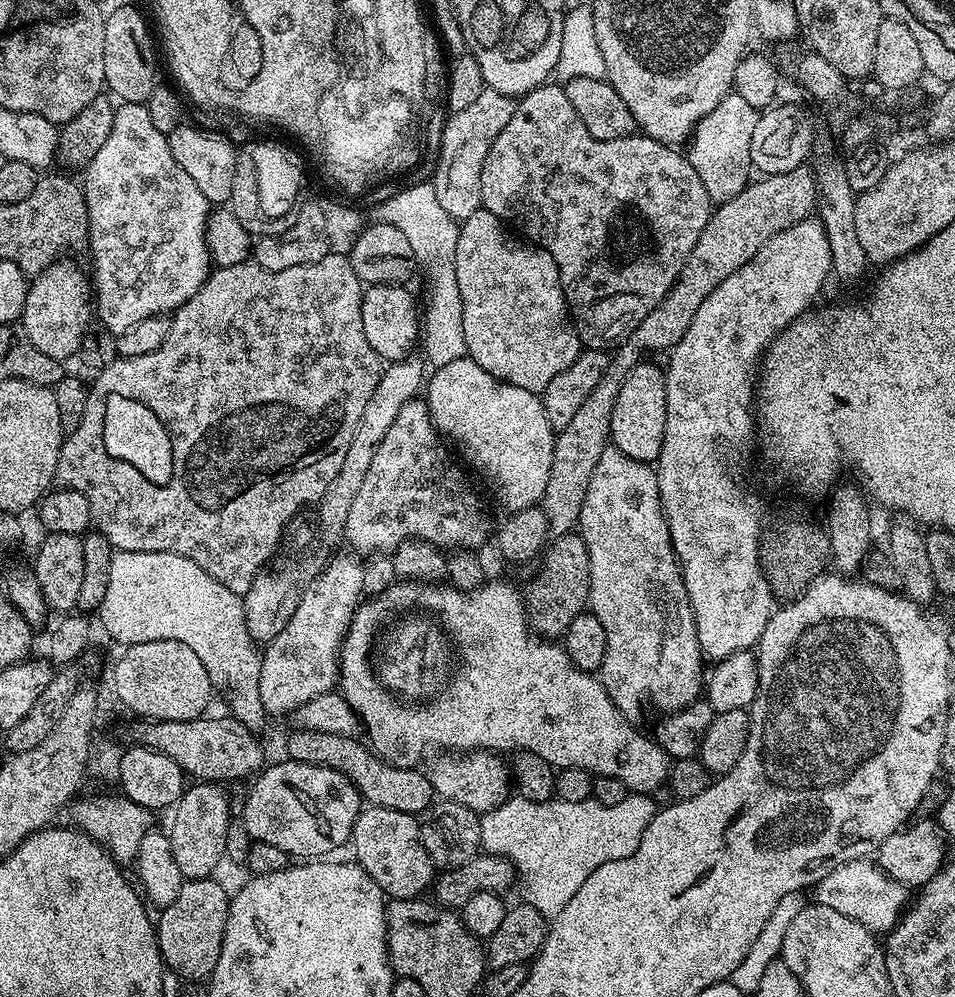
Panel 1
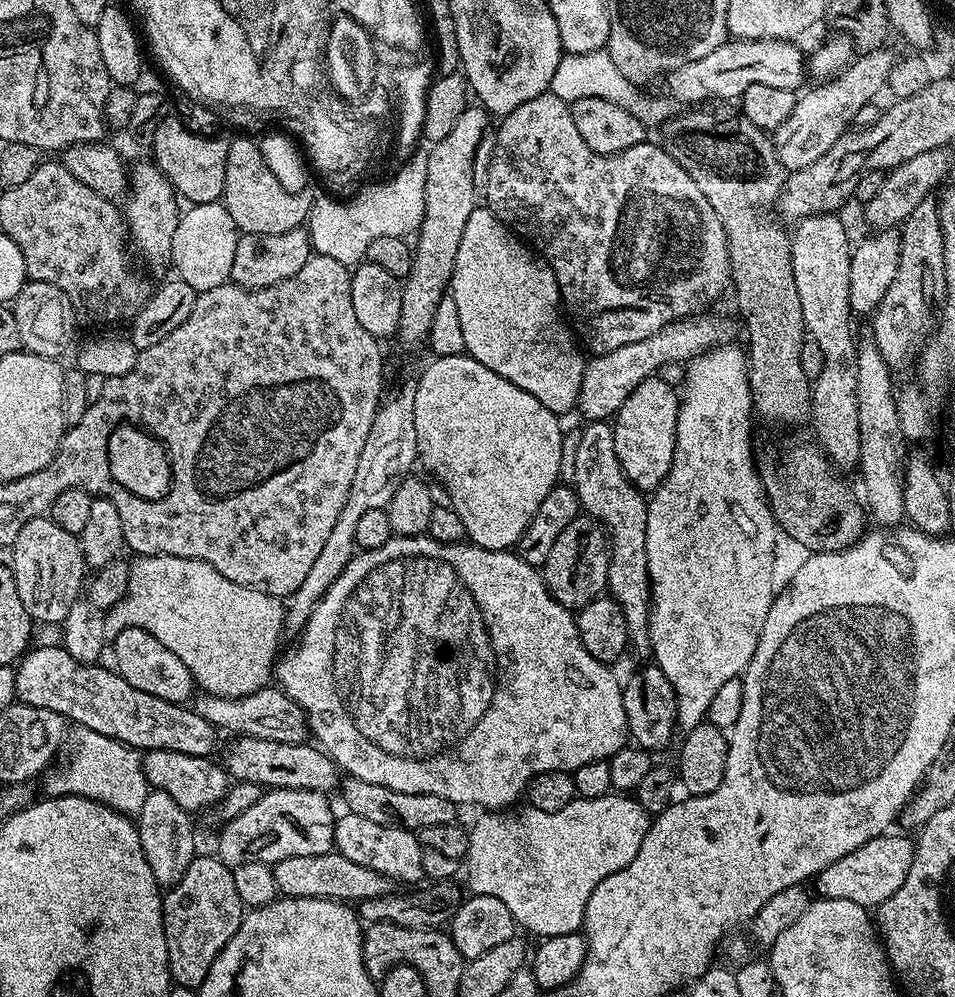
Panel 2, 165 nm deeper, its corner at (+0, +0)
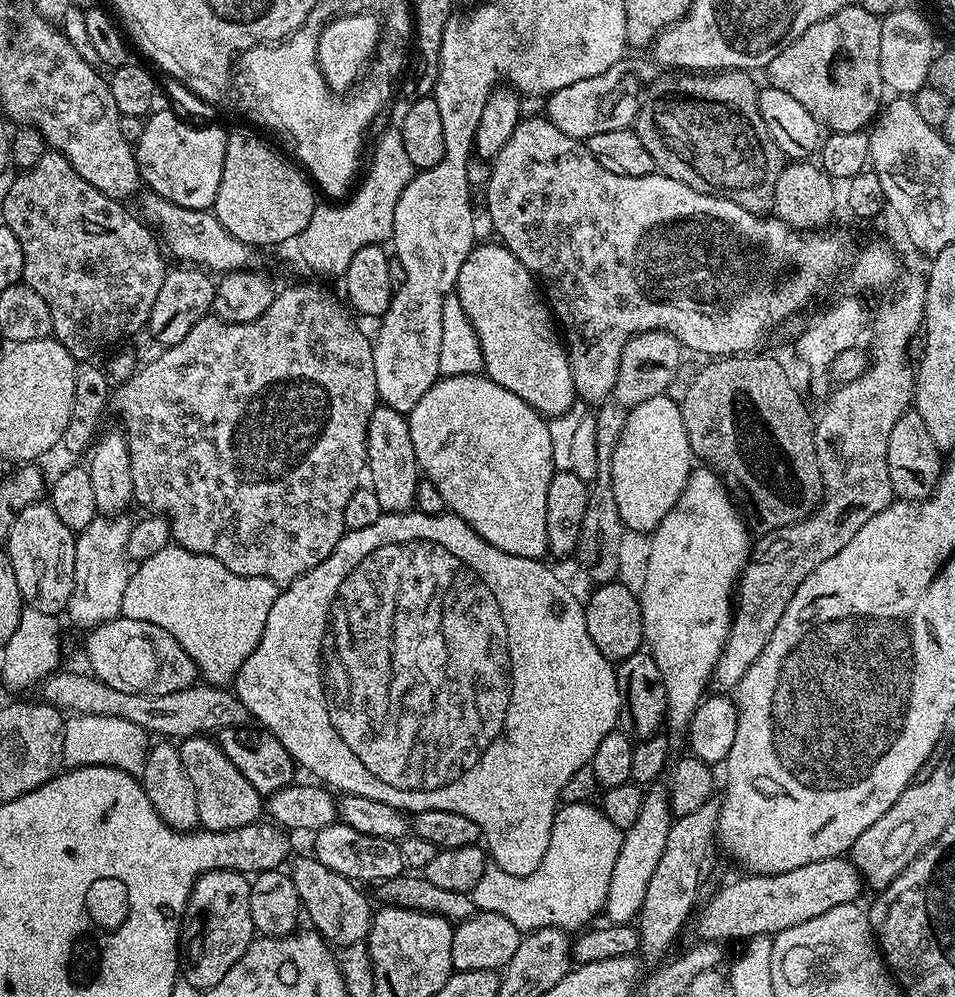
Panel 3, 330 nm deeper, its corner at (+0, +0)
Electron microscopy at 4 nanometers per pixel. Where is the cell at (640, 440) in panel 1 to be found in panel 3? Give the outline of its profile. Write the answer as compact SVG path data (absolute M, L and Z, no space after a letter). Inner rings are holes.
M663 394L635 406L626 418L613 456L614 495L625 529L651 534L678 502L693 467L692 447L679 403Z

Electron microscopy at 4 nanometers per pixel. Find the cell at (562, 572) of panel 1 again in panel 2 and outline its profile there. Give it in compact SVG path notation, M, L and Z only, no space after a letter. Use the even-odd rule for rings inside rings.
M586 514L576 517L558 534L549 557L542 566L544 584L551 596L562 606L579 610L601 595L608 583L611 545L604 526Z

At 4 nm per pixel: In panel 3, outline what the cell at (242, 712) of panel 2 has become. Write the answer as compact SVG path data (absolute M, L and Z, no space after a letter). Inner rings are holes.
M57 670L43 681L43 688L43 699L65 713L78 716L106 714L122 718L126 722L134 722L134 726L142 726L145 732L156 738L219 734L223 728L240 728L243 720L246 720L244 707L236 697L235 691L207 682L197 682L189 688L174 690L174 694L147 696L114 690L114 686L106 686L106 682L96 679L91 674L83 676L80 672Z

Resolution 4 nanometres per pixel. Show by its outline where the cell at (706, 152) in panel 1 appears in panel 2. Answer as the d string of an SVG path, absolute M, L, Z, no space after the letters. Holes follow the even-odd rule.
M605 49L580 55L567 53L562 56L558 70L554 72L554 78L551 79L549 91L569 104L577 101L578 98L605 98L606 101L614 102L615 105L630 111L630 114L638 118L646 128L663 125L675 115L678 108L677 103L671 97L663 95L662 97L647 97L639 85L635 85L622 75Z

